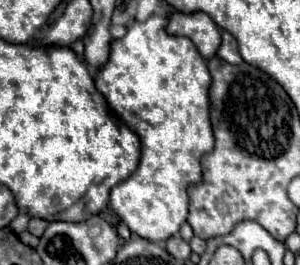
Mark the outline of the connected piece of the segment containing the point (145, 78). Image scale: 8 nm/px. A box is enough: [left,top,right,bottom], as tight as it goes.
[96,16,214,242]

